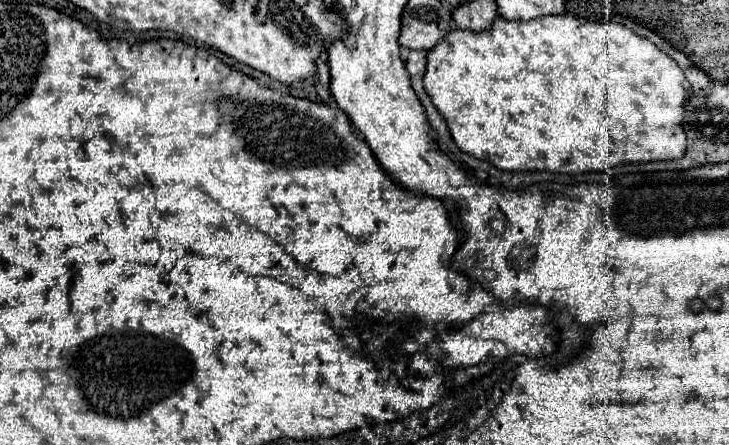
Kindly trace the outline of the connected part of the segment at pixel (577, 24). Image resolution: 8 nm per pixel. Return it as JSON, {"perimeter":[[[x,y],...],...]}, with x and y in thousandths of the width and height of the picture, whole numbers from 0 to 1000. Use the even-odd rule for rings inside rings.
{"perimeter":[[[748,34],[728,47],[695,47],[682,38],[671,65],[663,70],[635,70],[616,65],[613,79],[586,119],[586,160],[580,173],[580,196],[591,218],[594,236],[613,276],[613,290],[627,321],[627,330],[652,353],[671,362],[687,384],[756,384],[756,389],[808,389],[808,384],[833,384],[835,375],[852,366],[888,366],[907,357],[934,357],[940,344],[940,299],[934,290],[937,245],[948,218],[948,196],[942,191],[931,146],[893,92],[871,79],[866,65],[835,47],[835,52],[811,52],[791,43],[786,34]]]}

